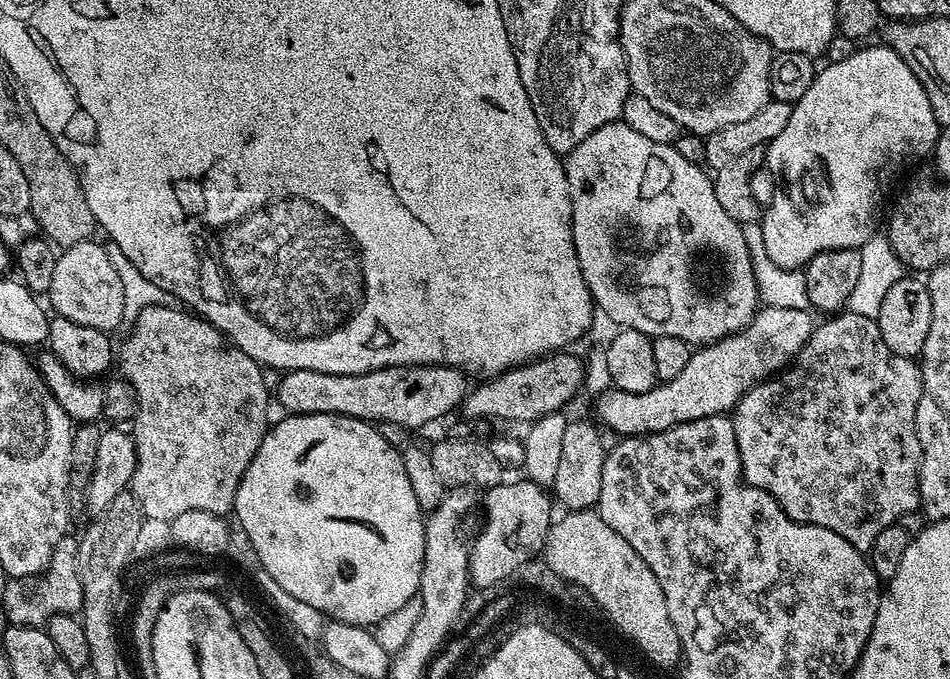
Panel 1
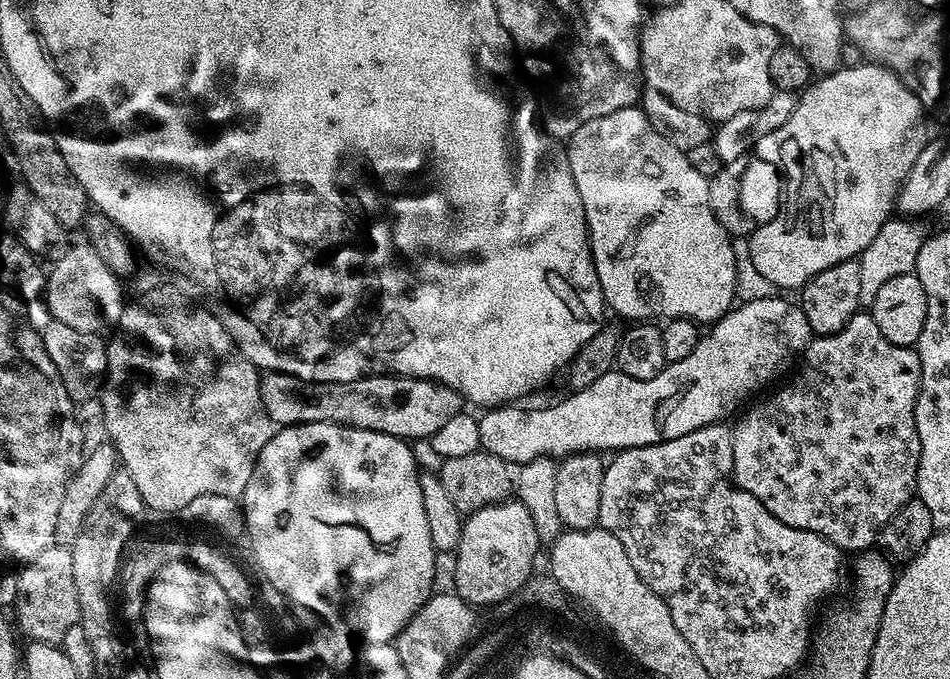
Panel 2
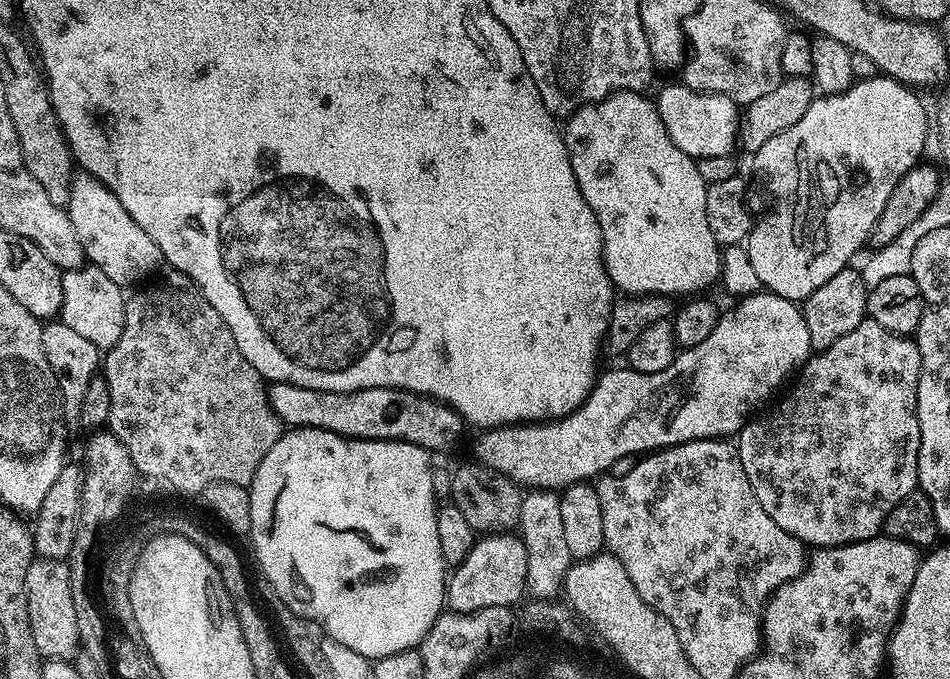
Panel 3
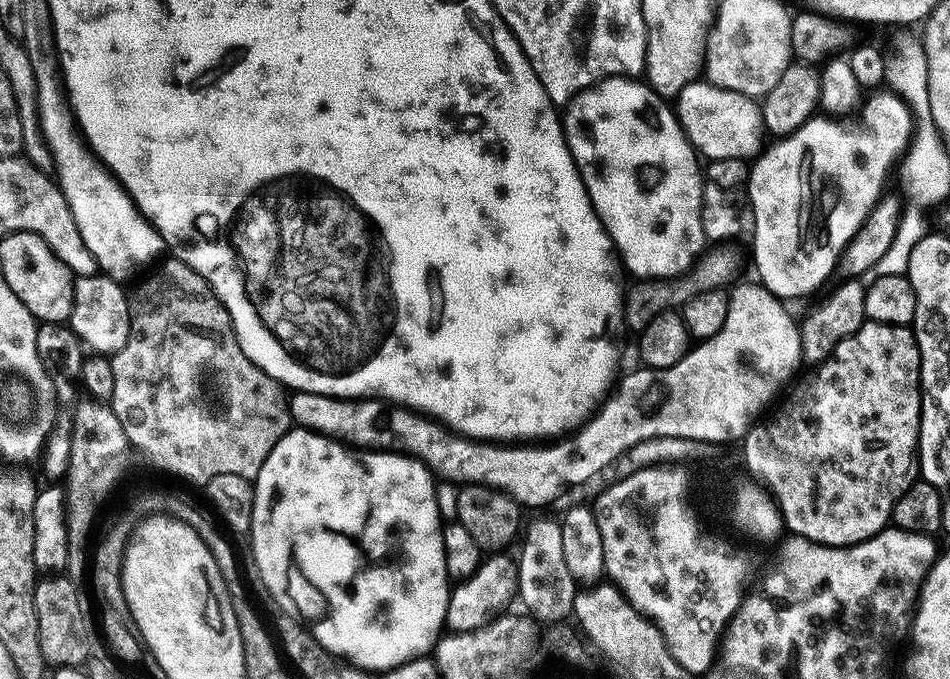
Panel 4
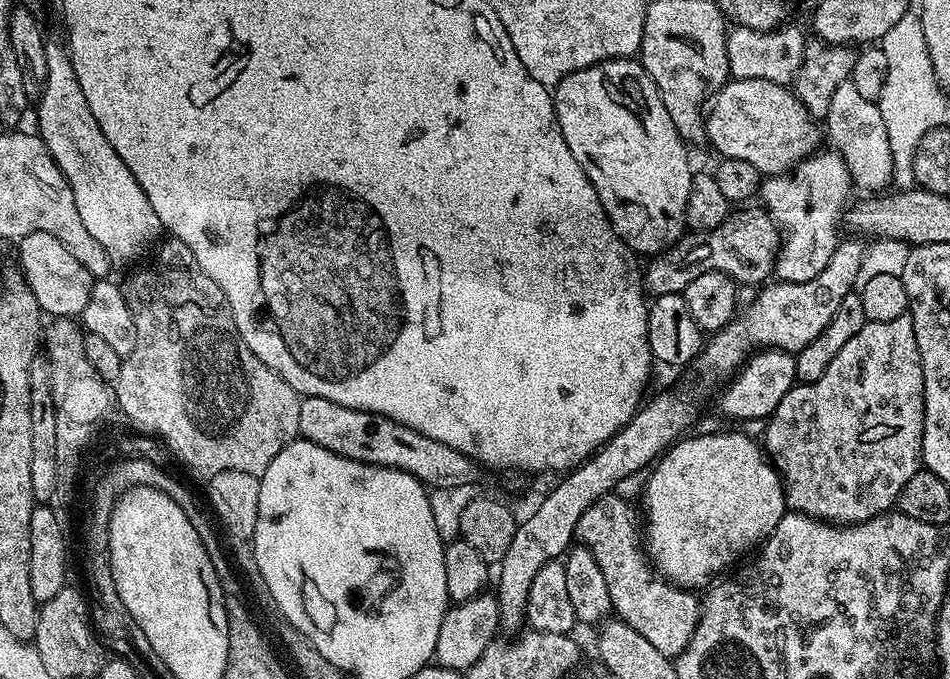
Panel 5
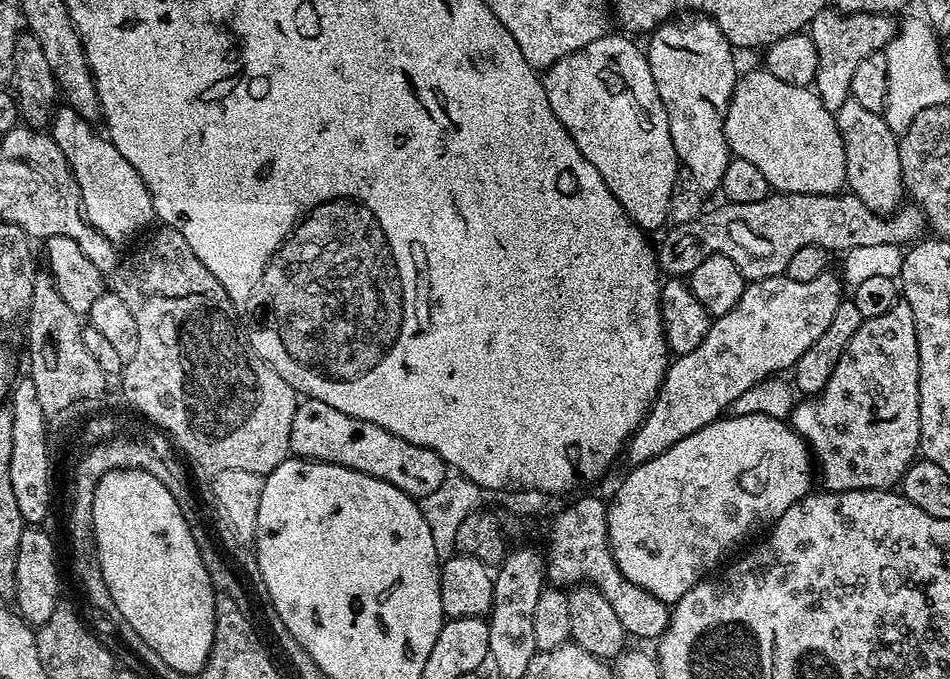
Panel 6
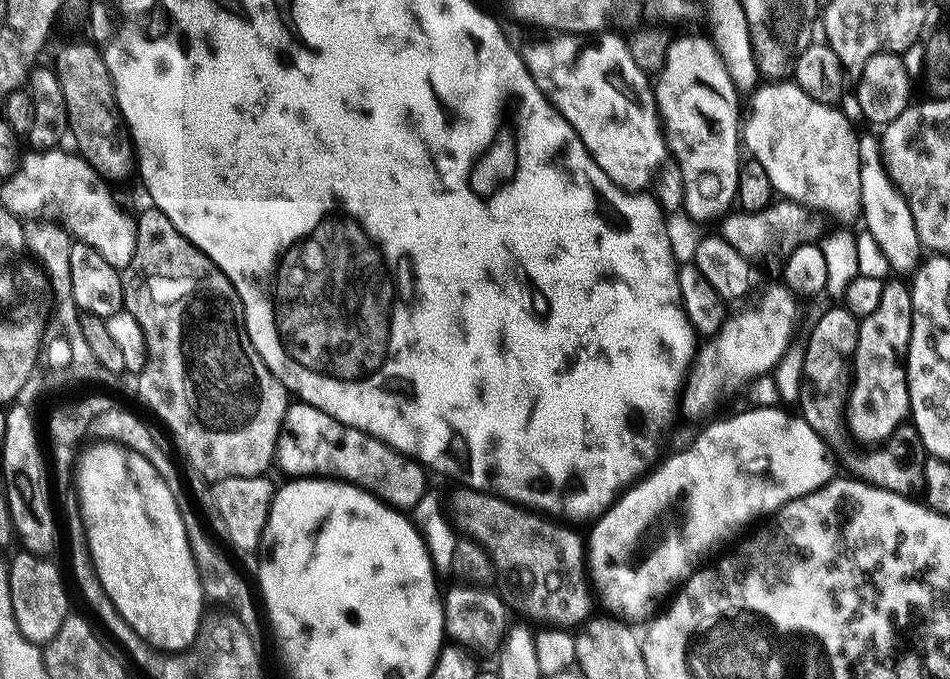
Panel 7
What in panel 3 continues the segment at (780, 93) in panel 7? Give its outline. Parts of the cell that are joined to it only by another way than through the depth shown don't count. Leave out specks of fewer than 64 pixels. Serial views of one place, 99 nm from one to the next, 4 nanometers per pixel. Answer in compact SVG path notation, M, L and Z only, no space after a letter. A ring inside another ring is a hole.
M680 82L655 93L654 99L670 138L686 155L693 158L726 156L733 151L736 135L742 132L742 112L737 101L718 92L694 92Z

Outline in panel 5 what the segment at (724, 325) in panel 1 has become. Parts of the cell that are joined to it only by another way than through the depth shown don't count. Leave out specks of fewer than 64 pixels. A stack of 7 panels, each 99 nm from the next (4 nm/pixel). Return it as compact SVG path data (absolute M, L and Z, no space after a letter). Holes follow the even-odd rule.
M619 56L617 60L603 60L597 64L591 64L589 68L572 72L566 78L562 78L562 82L556 84L554 103L556 106L556 117L562 130L562 138L566 138L566 146L570 146L570 154L574 154L574 158L578 158L578 166L582 166L586 178L590 178L590 182L606 210L608 220L612 223L612 228L619 234L621 240L628 245L629 249L633 253L656 252L656 254L660 254L663 253L668 245L676 243L681 236L685 235L686 221L684 215L686 214L686 206L690 198L694 175L692 164L688 161L688 151L690 151L690 148L686 141L678 134L678 130L674 126L674 122L670 118L662 98L658 94L656 83L652 81L650 74L646 71L644 65L640 63L639 59Z

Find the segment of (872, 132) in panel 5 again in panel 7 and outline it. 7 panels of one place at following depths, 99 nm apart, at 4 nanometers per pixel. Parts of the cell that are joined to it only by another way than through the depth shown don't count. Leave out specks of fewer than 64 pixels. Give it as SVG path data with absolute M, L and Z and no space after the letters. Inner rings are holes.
M875 135L859 137L858 158L862 178L860 207L862 217L864 216L863 227L880 244L880 249L888 259L888 267L893 273L911 274L916 271L922 259L922 245L918 238L918 230L914 226L914 214L910 214L906 198L896 188L896 183L888 172L888 167L884 163L884 151Z

